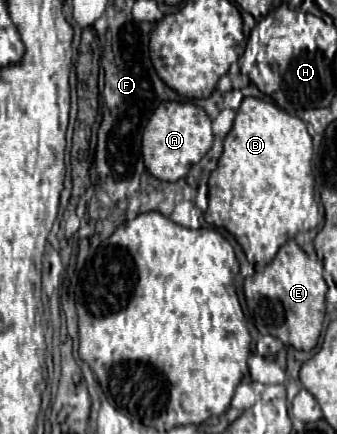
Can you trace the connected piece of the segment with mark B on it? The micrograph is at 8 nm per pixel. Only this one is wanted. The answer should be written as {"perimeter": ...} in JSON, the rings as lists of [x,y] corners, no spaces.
{"perimeter":[[[246,97],[236,113],[234,125],[224,139],[224,151],[218,167],[208,181],[208,208],[206,221],[230,231],[246,251],[250,263],[270,263],[276,251],[300,231],[310,231],[321,223],[320,204],[315,198],[312,177],[312,137],[306,123],[296,115],[278,109],[273,102],[257,97]]]}

